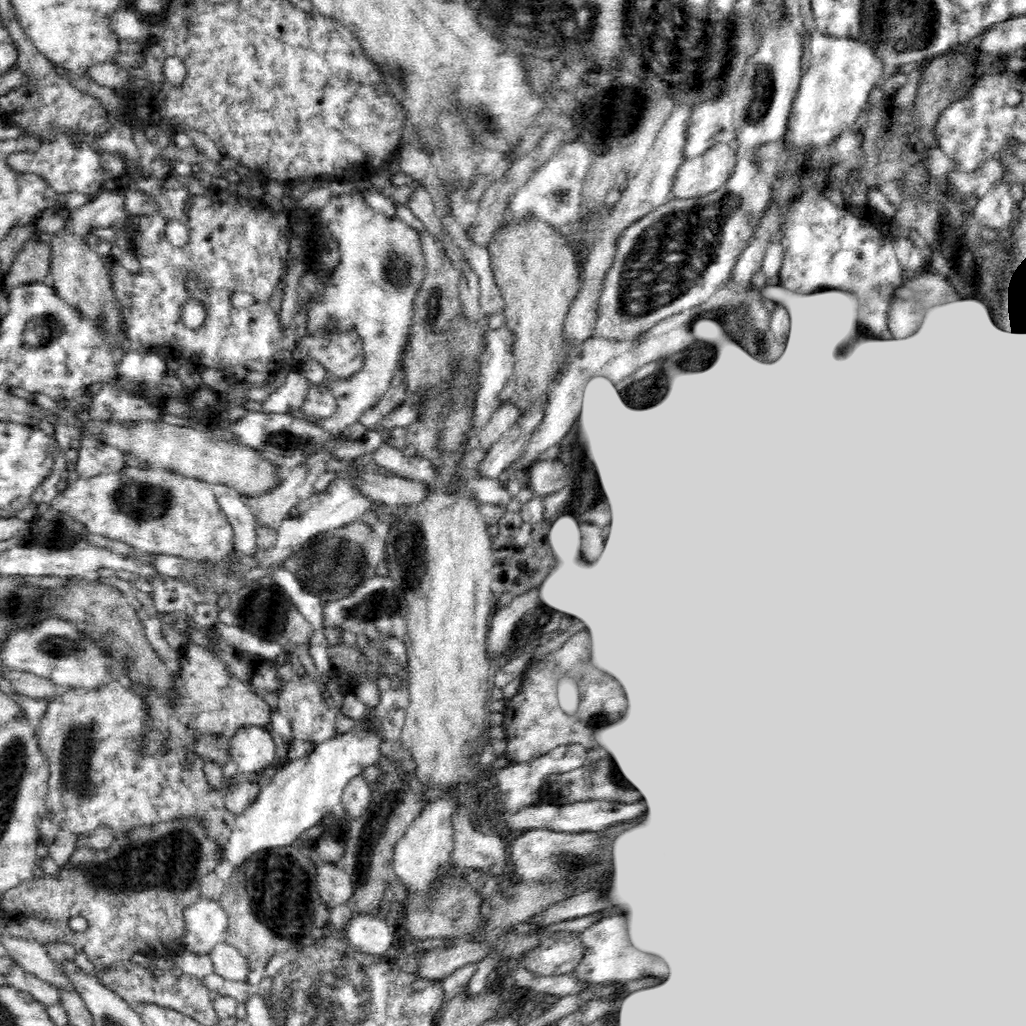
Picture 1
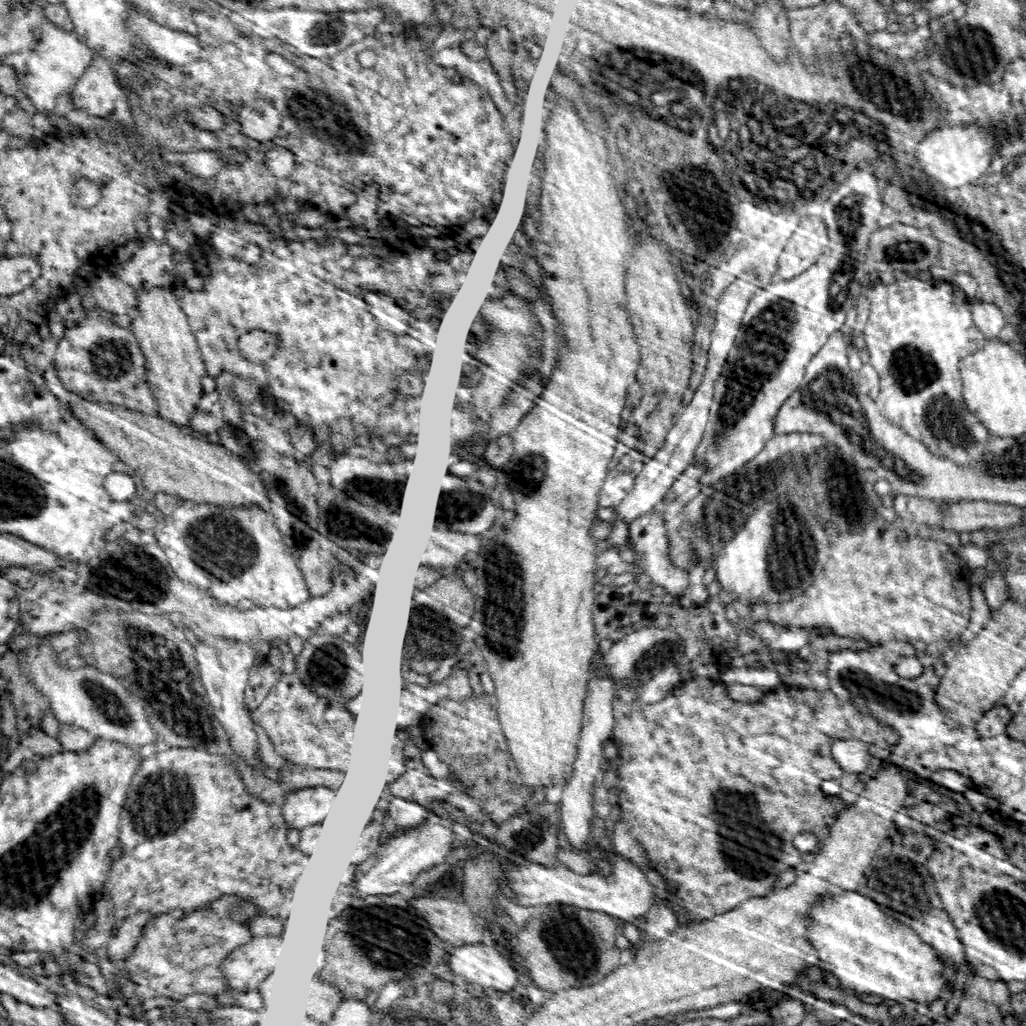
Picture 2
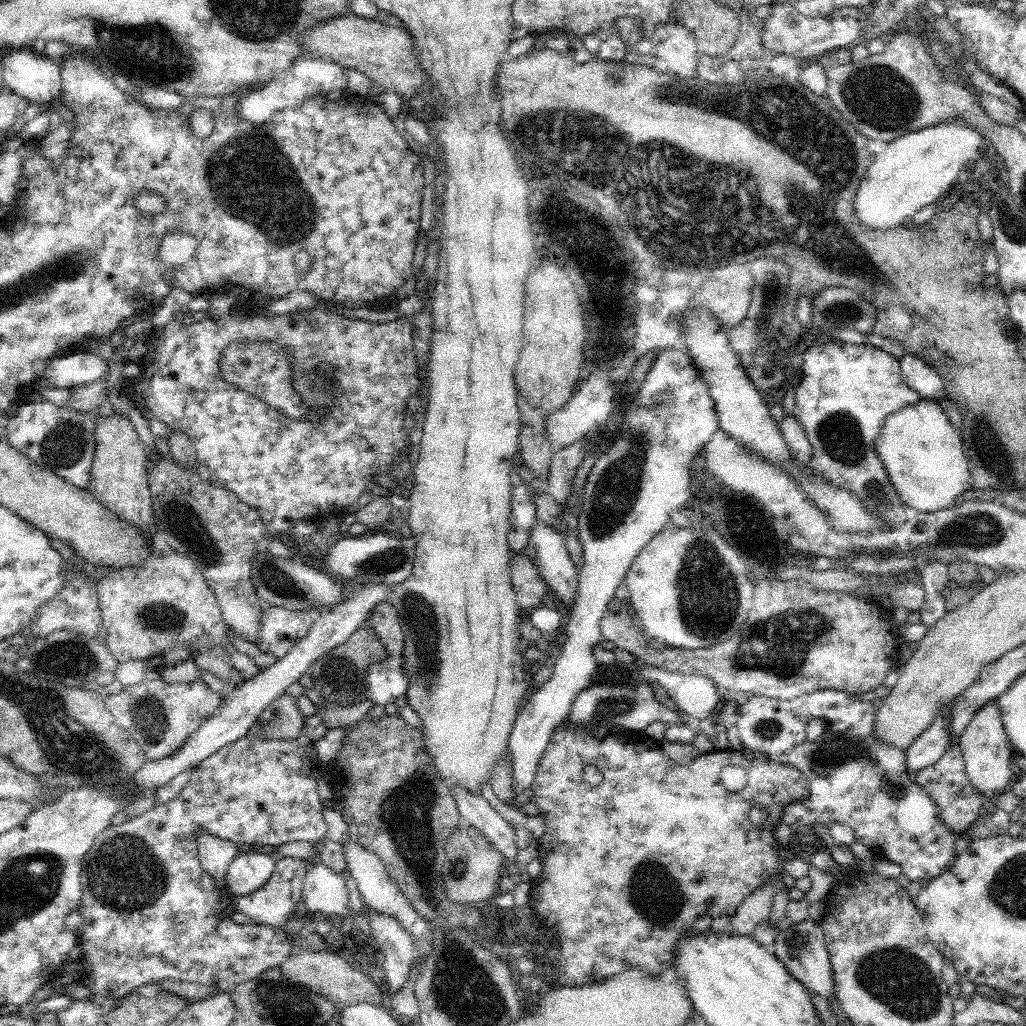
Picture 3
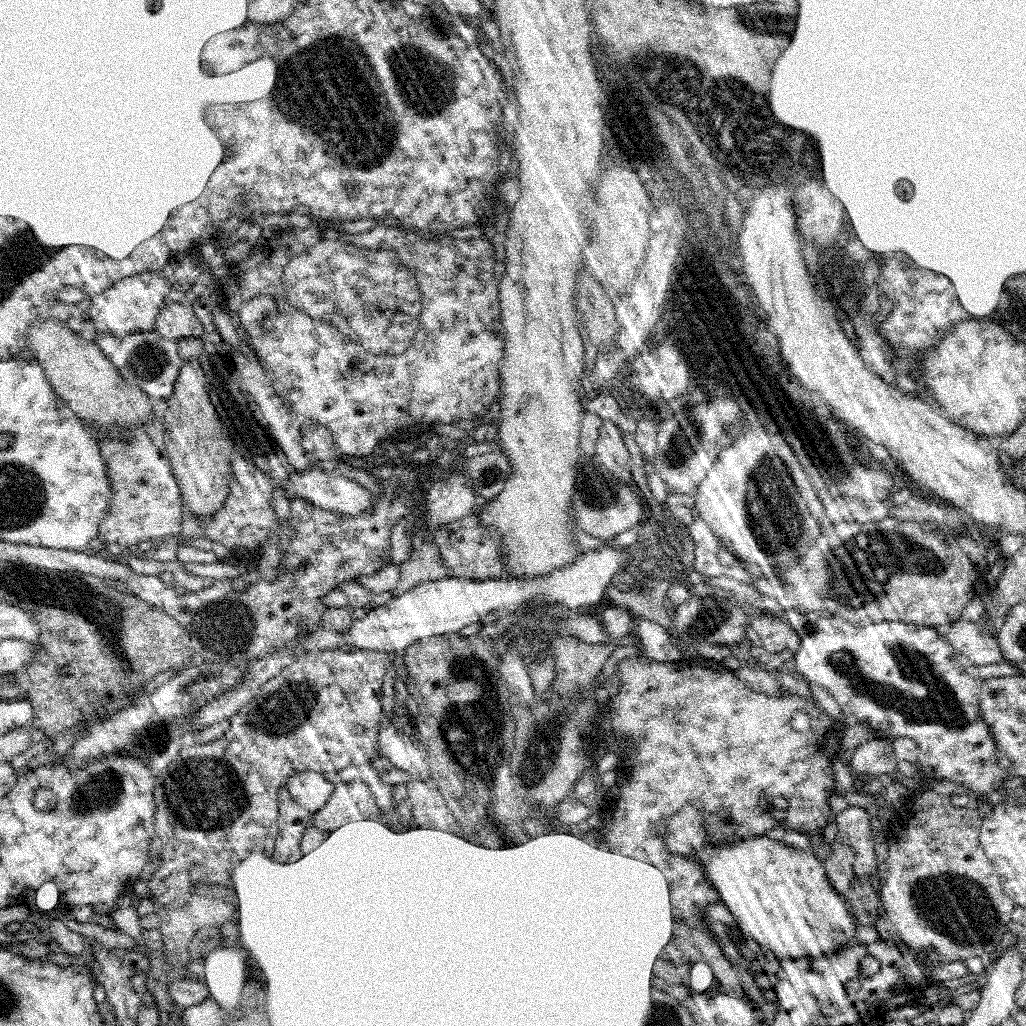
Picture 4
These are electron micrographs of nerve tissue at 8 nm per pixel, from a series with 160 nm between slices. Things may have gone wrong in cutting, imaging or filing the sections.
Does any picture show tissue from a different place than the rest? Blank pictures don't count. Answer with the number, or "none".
none

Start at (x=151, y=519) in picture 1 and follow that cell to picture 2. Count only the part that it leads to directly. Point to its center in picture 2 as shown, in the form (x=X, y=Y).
(x=226, y=554)

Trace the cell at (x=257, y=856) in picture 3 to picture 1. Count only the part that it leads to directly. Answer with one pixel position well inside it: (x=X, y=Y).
(x=250, y=750)

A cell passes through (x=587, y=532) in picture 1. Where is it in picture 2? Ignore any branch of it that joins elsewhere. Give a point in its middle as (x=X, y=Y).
(x=646, y=532)

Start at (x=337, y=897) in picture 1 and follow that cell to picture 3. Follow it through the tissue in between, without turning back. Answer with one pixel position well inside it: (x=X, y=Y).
(x=327, y=974)

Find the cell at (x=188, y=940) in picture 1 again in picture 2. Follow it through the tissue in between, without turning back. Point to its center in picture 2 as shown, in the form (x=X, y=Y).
(x=250, y=964)

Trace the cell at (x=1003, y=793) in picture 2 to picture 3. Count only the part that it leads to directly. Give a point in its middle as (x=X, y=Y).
(x=853, y=782)

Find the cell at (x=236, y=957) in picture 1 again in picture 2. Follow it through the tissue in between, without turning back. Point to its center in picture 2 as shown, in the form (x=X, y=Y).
(x=318, y=1000)

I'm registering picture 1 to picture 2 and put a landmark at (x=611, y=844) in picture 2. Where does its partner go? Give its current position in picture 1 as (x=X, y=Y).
(x=488, y=775)

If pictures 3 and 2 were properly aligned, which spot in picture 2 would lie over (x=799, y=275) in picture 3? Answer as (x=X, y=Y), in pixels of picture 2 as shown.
(x=880, y=213)

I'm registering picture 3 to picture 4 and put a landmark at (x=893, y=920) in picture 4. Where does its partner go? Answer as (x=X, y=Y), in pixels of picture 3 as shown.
(x=826, y=988)

